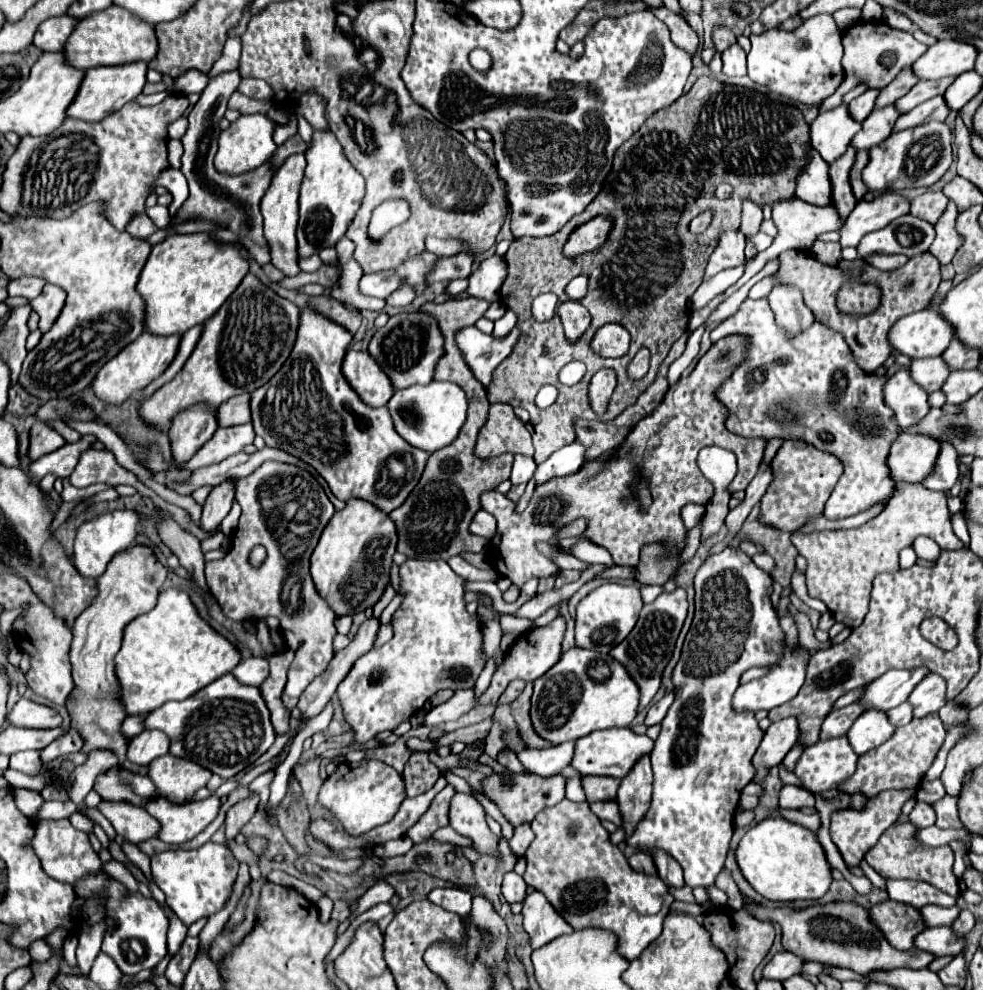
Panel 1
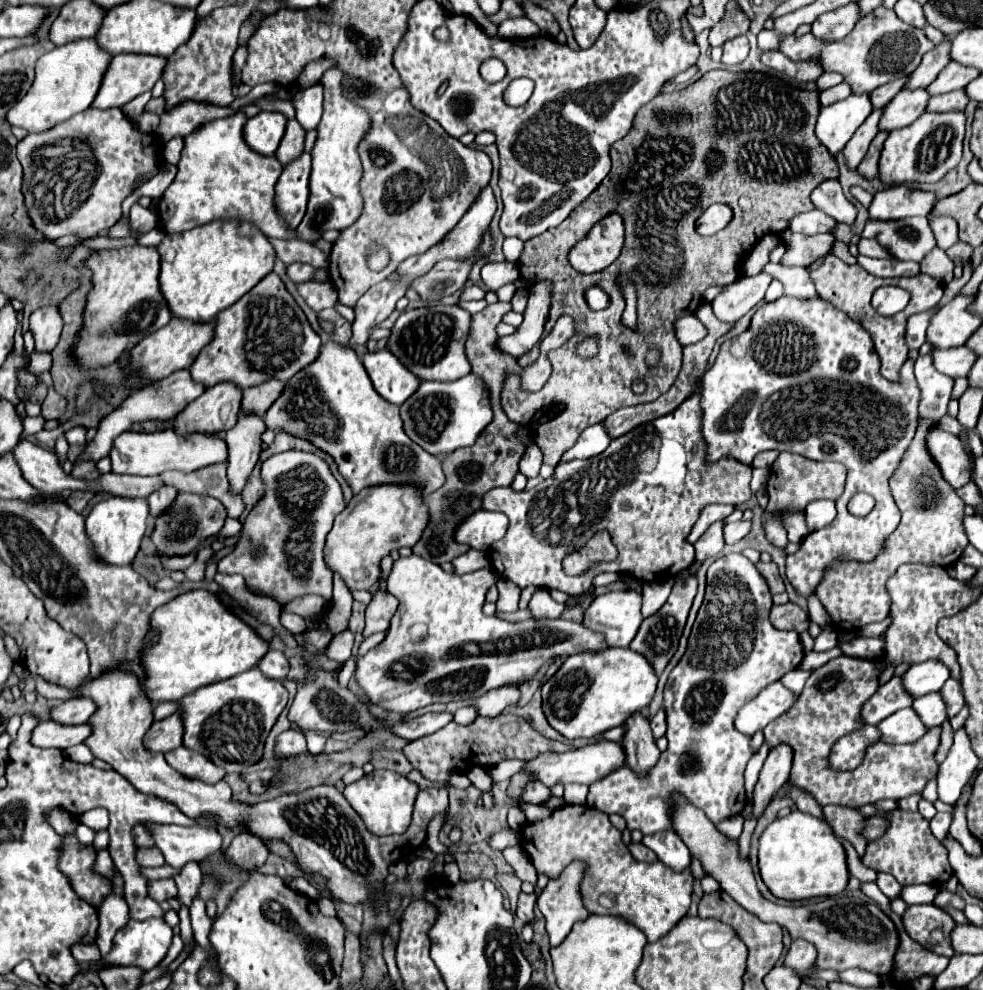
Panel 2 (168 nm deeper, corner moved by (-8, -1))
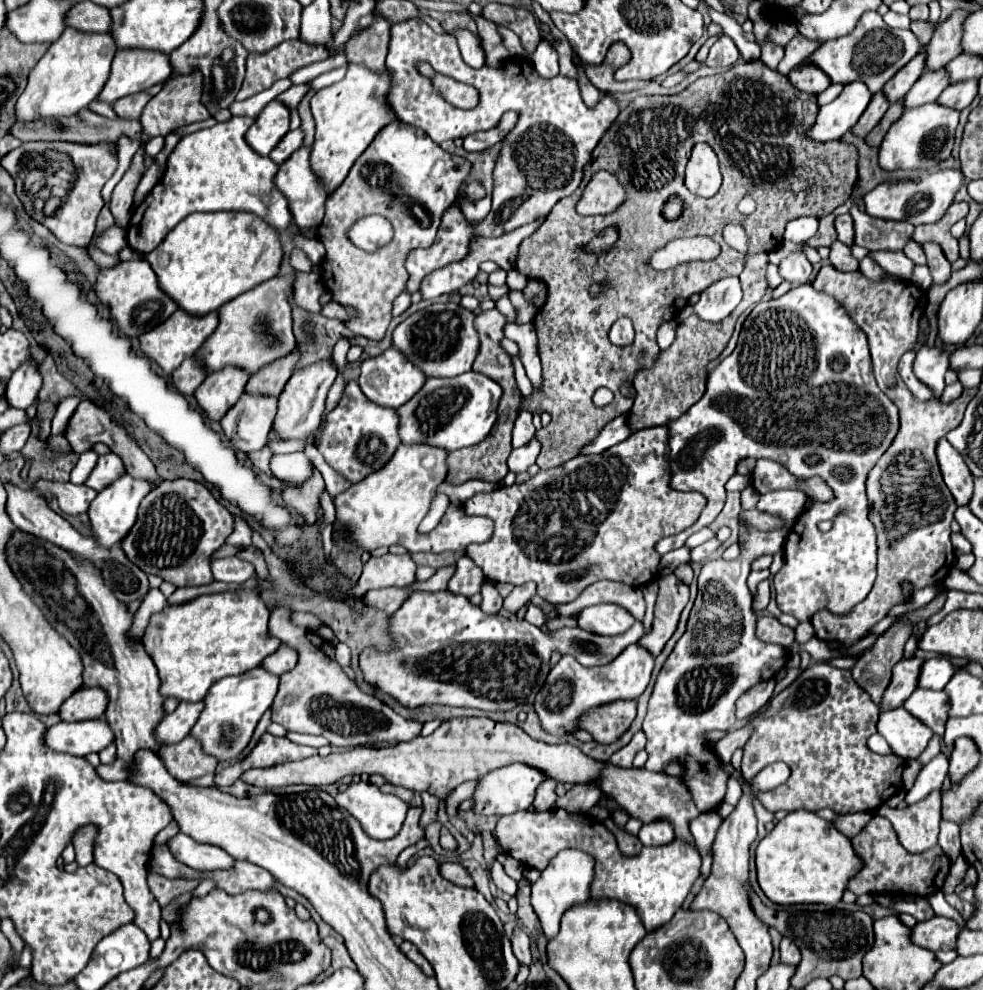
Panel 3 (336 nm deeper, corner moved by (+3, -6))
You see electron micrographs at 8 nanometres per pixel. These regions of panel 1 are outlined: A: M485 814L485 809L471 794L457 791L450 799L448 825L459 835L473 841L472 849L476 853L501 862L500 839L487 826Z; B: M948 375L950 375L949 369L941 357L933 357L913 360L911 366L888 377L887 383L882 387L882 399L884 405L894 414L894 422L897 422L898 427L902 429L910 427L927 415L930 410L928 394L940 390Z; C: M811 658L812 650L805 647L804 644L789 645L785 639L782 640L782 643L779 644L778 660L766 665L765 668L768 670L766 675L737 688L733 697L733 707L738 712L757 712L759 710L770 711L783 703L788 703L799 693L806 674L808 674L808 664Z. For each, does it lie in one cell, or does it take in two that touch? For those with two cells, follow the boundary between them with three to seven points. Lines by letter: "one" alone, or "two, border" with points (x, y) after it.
A: one
B: two, border (908, 368), (909, 376), (927, 394)
C: one

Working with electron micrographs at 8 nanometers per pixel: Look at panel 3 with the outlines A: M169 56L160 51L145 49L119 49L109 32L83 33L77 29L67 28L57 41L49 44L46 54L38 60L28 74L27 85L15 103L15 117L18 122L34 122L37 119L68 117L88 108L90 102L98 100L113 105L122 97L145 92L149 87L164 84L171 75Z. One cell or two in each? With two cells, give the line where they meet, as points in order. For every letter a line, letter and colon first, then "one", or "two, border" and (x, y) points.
A: two, border (117, 50), (110, 61), (107, 79), (97, 95), (97, 99)

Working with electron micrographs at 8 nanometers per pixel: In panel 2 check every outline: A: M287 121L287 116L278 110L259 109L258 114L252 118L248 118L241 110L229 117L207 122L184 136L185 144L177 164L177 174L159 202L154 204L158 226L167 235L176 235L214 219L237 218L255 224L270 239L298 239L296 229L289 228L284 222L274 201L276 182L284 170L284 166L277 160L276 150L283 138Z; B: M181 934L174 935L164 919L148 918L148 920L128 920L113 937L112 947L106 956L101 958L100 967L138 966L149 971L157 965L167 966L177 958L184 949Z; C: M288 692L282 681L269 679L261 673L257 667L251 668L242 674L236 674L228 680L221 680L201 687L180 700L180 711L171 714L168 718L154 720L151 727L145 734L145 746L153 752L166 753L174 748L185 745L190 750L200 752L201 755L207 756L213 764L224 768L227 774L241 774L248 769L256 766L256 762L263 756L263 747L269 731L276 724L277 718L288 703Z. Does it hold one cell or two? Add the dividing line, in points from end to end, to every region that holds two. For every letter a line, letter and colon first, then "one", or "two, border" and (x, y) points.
A: two, border (248, 118), (243, 127), (243, 137), (246, 143), (261, 154), (275, 155)
B: two, border (174, 935), (171, 938), (165, 957), (160, 963)
C: two, border (179, 712), (184, 727), (183, 744)

